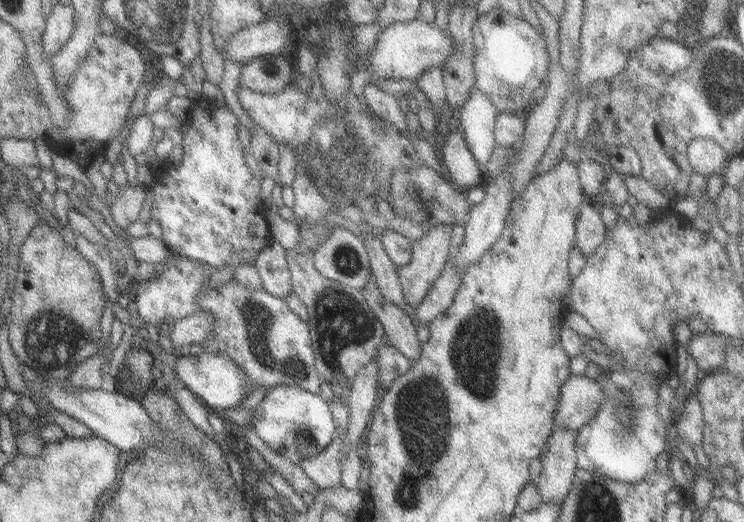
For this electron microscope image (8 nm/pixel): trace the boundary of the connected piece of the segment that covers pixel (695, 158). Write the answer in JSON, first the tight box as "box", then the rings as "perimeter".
{"box":[686,139,728,177],"perimeter":[[[705,139],[690,141],[686,146],[686,156],[692,172],[704,177],[721,175],[728,159],[719,145]]]}

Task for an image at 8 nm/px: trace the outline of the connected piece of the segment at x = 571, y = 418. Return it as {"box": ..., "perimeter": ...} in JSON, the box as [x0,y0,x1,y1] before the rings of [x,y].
{"box":[552,375,603,433],"perimeter":[[[570,375],[558,390],[552,432],[566,428],[576,433],[597,412],[598,404],[603,401],[603,391],[595,380],[584,375]]]}

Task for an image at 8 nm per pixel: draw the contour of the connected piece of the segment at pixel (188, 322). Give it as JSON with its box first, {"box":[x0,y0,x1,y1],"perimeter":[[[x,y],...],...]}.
{"box":[168,311,213,349],"perimeter":[[[199,311],[173,323],[168,336],[173,349],[189,344],[201,346],[213,328],[213,319],[207,313],[199,313]]]}

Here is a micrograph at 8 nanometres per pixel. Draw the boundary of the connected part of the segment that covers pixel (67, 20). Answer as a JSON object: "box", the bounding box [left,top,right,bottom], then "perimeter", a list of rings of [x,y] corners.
{"box":[41,4,73,57],"perimeter":[[[53,4],[51,12],[47,15],[41,35],[42,49],[51,57],[62,44],[70,37],[73,31],[73,7],[69,4]]]}

